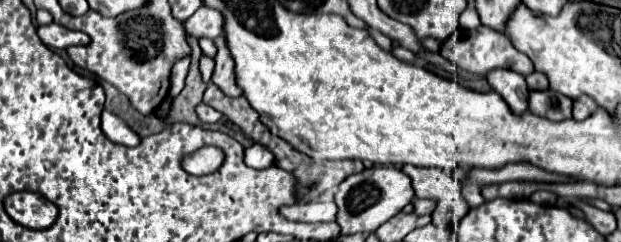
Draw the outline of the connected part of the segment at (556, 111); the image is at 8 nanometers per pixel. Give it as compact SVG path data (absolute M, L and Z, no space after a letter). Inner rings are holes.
M532 90L528 100L530 112L550 118L550 120L566 120L572 118L572 100L554 90Z

